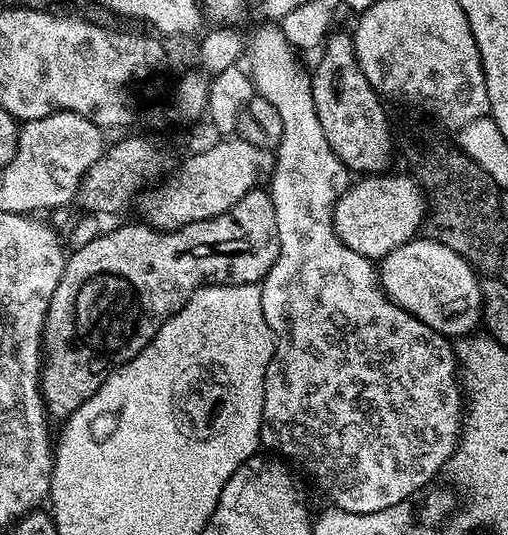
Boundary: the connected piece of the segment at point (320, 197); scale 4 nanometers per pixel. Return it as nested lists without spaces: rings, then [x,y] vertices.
[[[263,23],[263,26],[261,26],[260,29],[252,35],[252,37],[249,37],[249,57],[250,53],[251,67],[249,66],[249,74],[251,76],[251,80],[254,81],[254,92],[260,97],[269,99],[269,103],[273,103],[273,107],[277,107],[277,115],[281,115],[283,131],[283,134],[281,135],[281,143],[275,153],[275,171],[269,178],[269,192],[271,194],[271,198],[273,199],[273,209],[277,215],[277,239],[279,240],[279,254],[273,263],[273,267],[268,271],[267,276],[264,277],[261,282],[261,311],[265,311],[265,323],[269,323],[269,327],[275,336],[275,354],[269,363],[269,367],[265,371],[263,426],[259,432],[259,439],[264,450],[274,451],[280,458],[286,459],[288,462],[294,463],[294,461],[296,461],[296,463],[299,464],[309,476],[311,476],[312,483],[315,484],[316,487],[319,488],[320,491],[332,501],[330,504],[334,506],[334,508],[344,509],[350,513],[372,513],[373,511],[385,511],[385,507],[393,507],[402,501],[410,502],[412,500],[411,496],[413,496],[418,489],[424,488],[423,490],[426,490],[428,486],[432,484],[430,481],[433,480],[434,477],[442,471],[442,469],[444,472],[445,466],[451,460],[451,456],[455,454],[455,448],[459,446],[459,435],[463,432],[463,423],[465,420],[465,393],[464,390],[460,388],[461,381],[457,376],[455,351],[452,342],[448,340],[448,338],[444,337],[442,333],[433,331],[433,327],[429,327],[425,323],[421,323],[421,319],[417,319],[411,313],[406,313],[404,309],[397,307],[397,303],[390,301],[386,293],[383,292],[381,277],[377,272],[376,266],[375,269],[371,266],[374,265],[372,258],[357,255],[357,251],[353,251],[353,247],[345,247],[345,243],[343,243],[337,235],[335,224],[333,223],[333,215],[335,214],[335,205],[339,202],[339,196],[349,188],[349,180],[347,181],[347,177],[349,178],[349,170],[347,166],[341,163],[341,159],[337,159],[337,155],[333,151],[333,147],[329,147],[329,139],[325,139],[325,131],[321,131],[321,119],[317,119],[317,107],[313,103],[313,91],[311,90],[311,78],[308,70],[306,68],[303,70],[302,67],[299,66],[299,61],[295,58],[295,56],[297,56],[296,50],[287,42],[287,36],[283,34],[282,28],[275,23]]]

